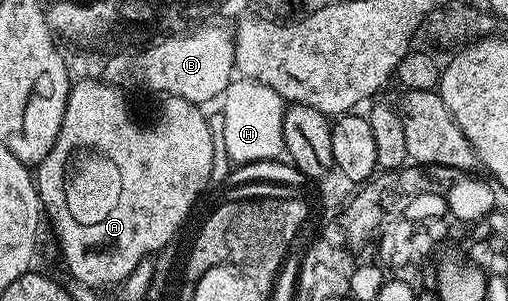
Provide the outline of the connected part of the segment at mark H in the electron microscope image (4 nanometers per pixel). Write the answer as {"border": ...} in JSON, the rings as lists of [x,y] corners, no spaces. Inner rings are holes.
{"border":[[[234,79],[225,88],[220,105],[219,145],[235,164],[253,167],[259,161],[277,161],[285,153],[283,119],[287,102],[271,91],[271,87],[258,81]]]}

